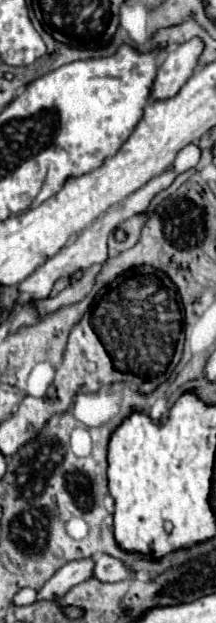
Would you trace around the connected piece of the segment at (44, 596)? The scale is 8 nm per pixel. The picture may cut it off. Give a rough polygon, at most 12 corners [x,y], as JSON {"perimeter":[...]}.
{"perimeter":[[94,557],[68,561],[36,601],[54,603],[78,583],[90,579]]}

